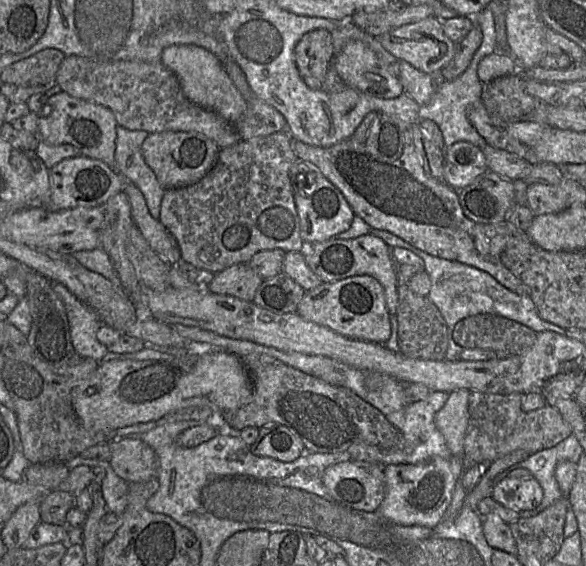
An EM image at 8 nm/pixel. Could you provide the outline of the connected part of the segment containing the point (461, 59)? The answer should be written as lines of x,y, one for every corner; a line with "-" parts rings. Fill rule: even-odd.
474,21
474,26
469,33
456,43
456,52
452,60
440,71
443,81
456,79
468,68
482,43
482,37
482,31

